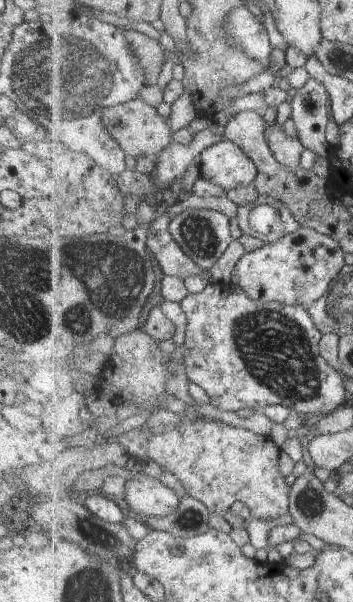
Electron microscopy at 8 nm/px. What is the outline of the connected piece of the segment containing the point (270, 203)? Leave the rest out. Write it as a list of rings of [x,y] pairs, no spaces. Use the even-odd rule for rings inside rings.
[[[260,195],[253,204],[238,208],[236,217],[243,235],[254,236],[265,243],[277,242],[301,227],[284,202],[268,196]]]

